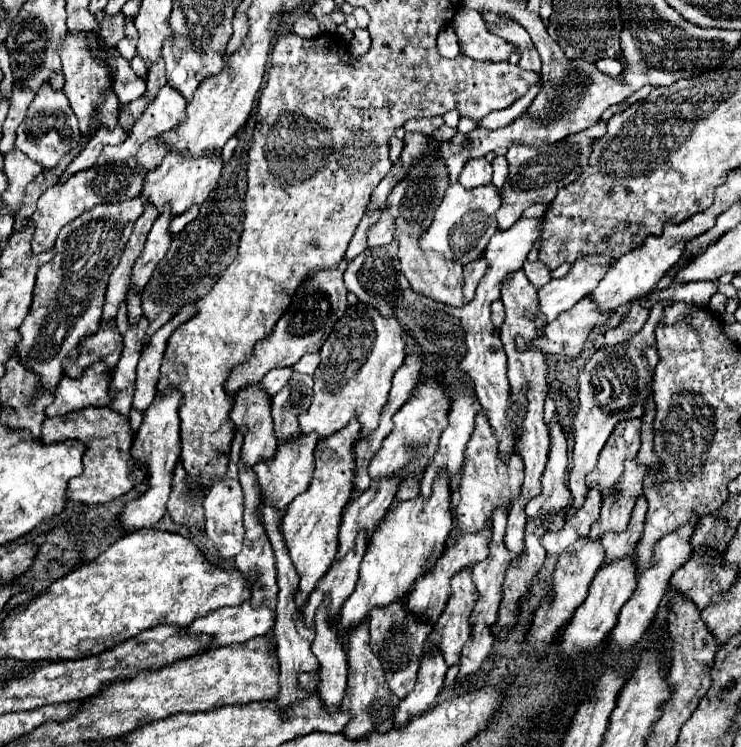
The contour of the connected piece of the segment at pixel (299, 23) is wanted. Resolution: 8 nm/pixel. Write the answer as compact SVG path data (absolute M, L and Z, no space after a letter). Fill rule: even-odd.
M305 13L305 15L299 15L295 25L293 25L293 31L305 39L311 39L319 36L320 28L319 23L312 13Z

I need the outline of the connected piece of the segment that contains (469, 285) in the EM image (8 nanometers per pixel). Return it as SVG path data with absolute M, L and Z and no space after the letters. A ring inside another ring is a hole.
M477 259L477 261L471 261L471 263L465 265L465 271L463 271L463 275L465 275L465 285L463 285L463 299L465 299L465 303L473 301L477 283L485 275L485 271L487 271L487 261L485 259Z

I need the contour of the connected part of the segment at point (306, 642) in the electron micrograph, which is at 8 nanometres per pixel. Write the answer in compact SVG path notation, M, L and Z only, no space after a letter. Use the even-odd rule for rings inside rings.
M263 505L261 509L263 513L263 525L267 529L267 535L273 543L273 551L275 551L275 565L277 565L277 583L279 583L279 593L277 593L277 621L273 625L273 633L275 633L275 643L277 643L277 657L281 663L281 675L279 675L279 695L277 695L277 703L279 707L289 707L295 701L307 699L311 697L307 691L299 689L297 683L297 673L299 671L317 671L319 663L315 659L315 655L311 653L311 643L315 639L315 625L307 625L301 619L301 609L295 603L295 593L299 587L299 575L291 563L289 551L287 551L287 543L285 537L281 537L281 521L283 521L283 511L277 511L277 507L269 507Z

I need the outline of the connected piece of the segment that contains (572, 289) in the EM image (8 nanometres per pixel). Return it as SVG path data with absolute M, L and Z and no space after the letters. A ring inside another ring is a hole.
M591 255L587 259L577 259L571 271L561 279L551 279L539 289L539 307L547 321L557 319L559 313L569 311L577 301L581 301L597 283L605 277L605 271L615 263L615 257Z

